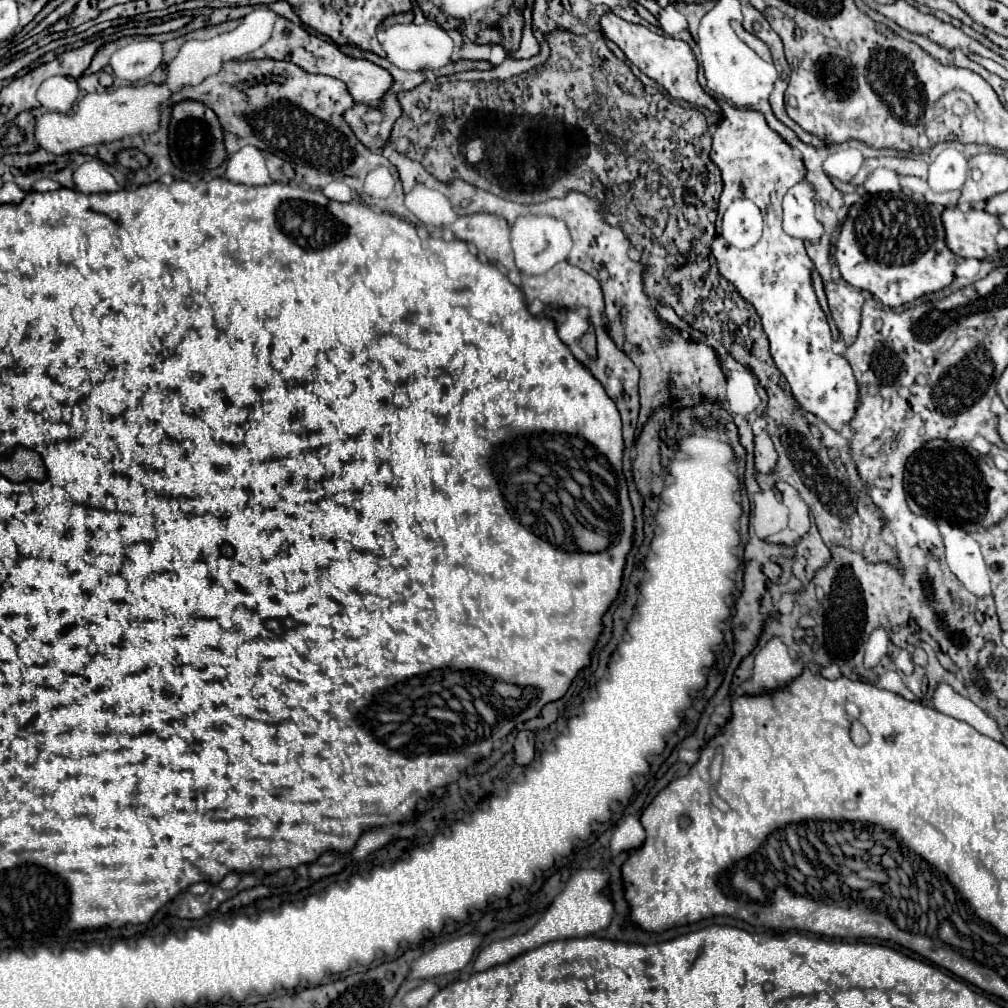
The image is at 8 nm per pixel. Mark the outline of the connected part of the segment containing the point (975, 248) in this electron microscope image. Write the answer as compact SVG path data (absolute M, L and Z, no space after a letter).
M946 208L942 212L942 222L948 248L956 256L978 260L998 256L994 236L1000 230L1000 222L996 216L984 210L964 212L960 208Z

